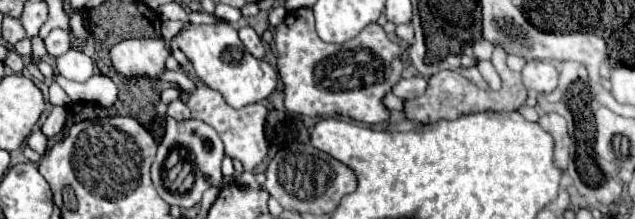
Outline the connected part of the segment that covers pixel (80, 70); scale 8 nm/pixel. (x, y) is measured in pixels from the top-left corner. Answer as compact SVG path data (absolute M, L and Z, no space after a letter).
M75 49L57 57L57 67L63 77L81 81L81 83L93 75L93 59L81 51L75 51Z

